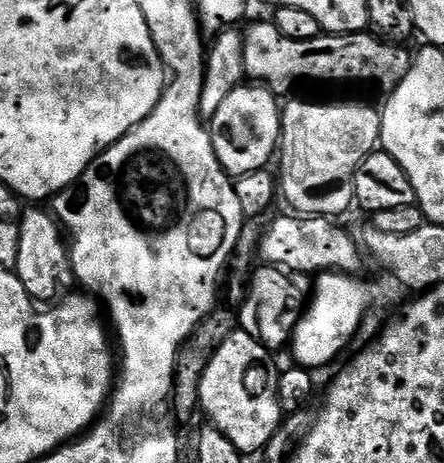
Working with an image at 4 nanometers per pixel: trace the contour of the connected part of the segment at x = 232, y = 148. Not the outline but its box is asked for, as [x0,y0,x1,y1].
[210,85,282,177]

